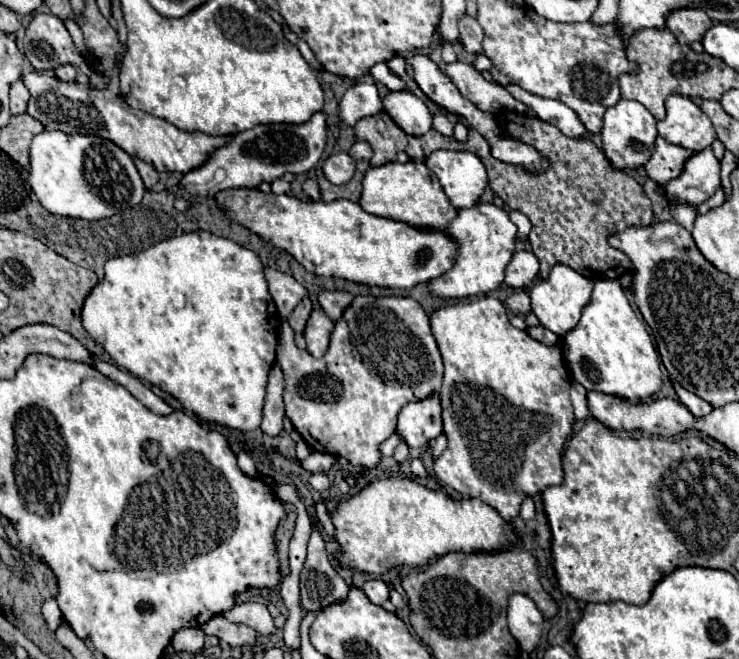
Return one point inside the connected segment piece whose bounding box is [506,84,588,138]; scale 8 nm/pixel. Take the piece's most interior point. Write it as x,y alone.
551,111

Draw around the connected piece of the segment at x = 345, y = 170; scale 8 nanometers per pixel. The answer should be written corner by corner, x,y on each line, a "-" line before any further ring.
336,154
336,156
330,156
324,164
322,164
322,170
324,170
324,176
332,182
332,184
346,184
354,172
356,172
356,162
350,154

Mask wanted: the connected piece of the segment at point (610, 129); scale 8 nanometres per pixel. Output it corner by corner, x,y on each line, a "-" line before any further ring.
620,100
616,106
608,108
604,114
604,126
600,132
602,138
602,152
608,160
610,168
614,170
638,170
644,168
648,156
652,156
652,148
656,142
656,118
634,100

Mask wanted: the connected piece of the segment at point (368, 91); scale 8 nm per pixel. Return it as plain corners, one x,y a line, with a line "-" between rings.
356,84
352,86
338,104
338,118
346,126
354,126
360,118
382,112
382,98
378,96
376,84

